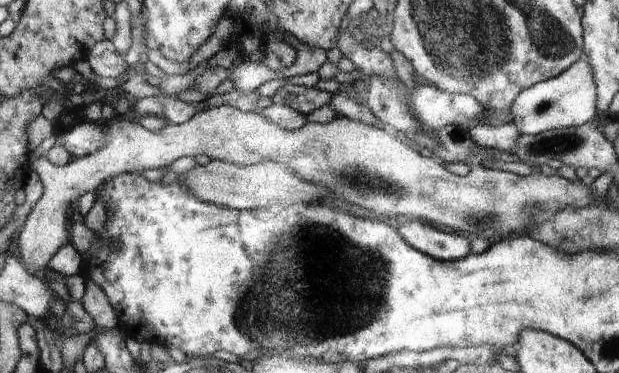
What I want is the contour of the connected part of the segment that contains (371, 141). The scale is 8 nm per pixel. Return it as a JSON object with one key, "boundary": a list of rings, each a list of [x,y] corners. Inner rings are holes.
{"boundary":[[[218,105],[196,114],[184,124],[173,125],[168,123],[162,130],[152,132],[140,125],[138,121],[130,121],[127,117],[105,125],[106,144],[84,156],[73,158],[64,166],[56,166],[50,162],[50,158],[38,156],[31,162],[31,171],[40,174],[45,186],[46,194],[38,202],[38,206],[32,210],[27,218],[20,236],[20,258],[23,265],[29,271],[46,270],[56,254],[70,242],[71,229],[68,228],[68,212],[72,209],[72,202],[84,193],[96,192],[96,190],[111,178],[120,174],[133,173],[134,171],[146,171],[149,173],[155,168],[169,168],[172,161],[181,156],[200,156],[206,154],[211,159],[218,159],[240,166],[255,165],[261,162],[273,162],[284,167],[296,178],[304,179],[304,182],[312,182],[314,186],[320,186],[330,195],[336,196],[344,204],[362,206],[366,210],[372,210],[376,215],[394,216],[398,219],[414,218],[426,221],[430,224],[441,224],[450,230],[460,230],[477,234],[482,239],[497,241],[512,235],[523,234],[527,228],[536,223],[550,222],[554,214],[568,206],[589,207],[599,204],[596,196],[590,192],[590,181],[569,180],[556,176],[544,176],[539,171],[534,171],[528,176],[520,176],[510,171],[489,169],[480,164],[470,163],[471,169],[466,176],[451,173],[442,166],[442,162],[434,157],[426,157],[413,150],[412,147],[402,142],[402,138],[389,134],[381,126],[372,126],[349,119],[344,115],[334,117],[326,123],[304,123],[304,126],[296,130],[284,130],[276,126],[275,122],[266,118],[263,114],[254,111],[242,111],[230,105]]]}

